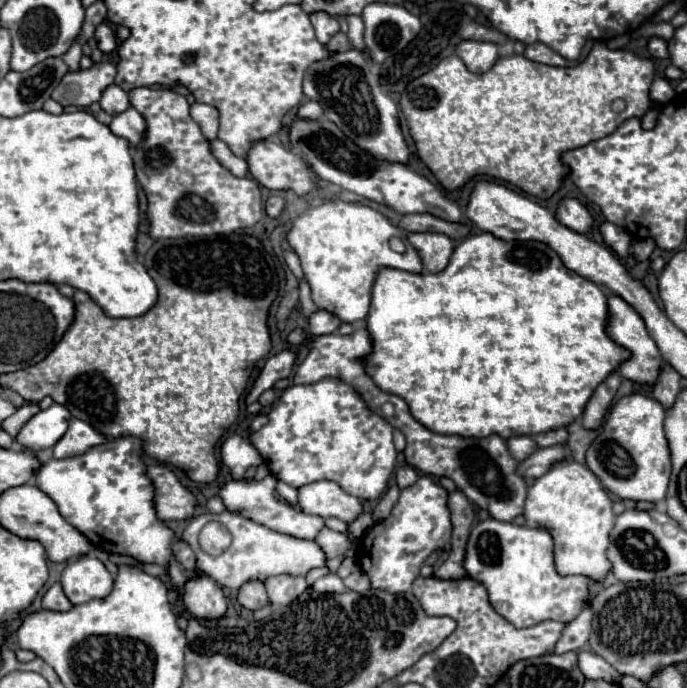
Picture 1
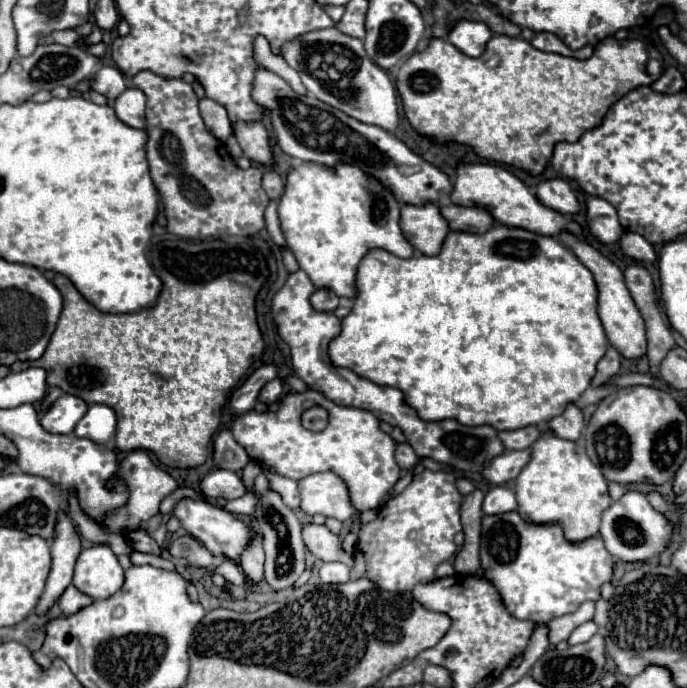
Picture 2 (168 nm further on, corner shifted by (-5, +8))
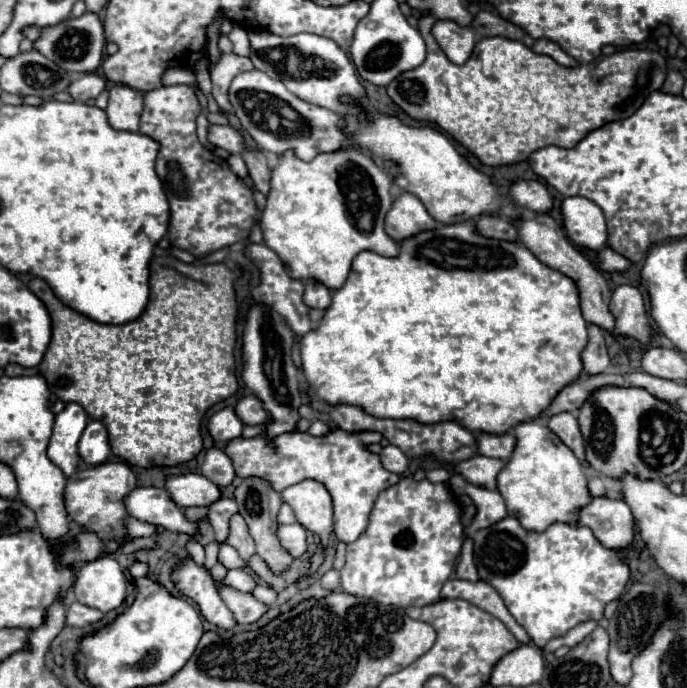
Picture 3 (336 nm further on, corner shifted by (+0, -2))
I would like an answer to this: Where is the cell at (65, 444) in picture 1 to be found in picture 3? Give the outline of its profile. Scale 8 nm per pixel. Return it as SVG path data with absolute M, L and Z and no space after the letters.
M90 420L88 426L84 428L78 442L78 454L84 464L92 464L92 466L102 464L108 458L110 454L108 432L100 420Z

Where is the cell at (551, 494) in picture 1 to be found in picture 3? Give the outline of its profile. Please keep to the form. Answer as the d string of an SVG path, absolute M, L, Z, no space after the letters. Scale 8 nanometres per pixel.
M536 420L518 424L514 428L514 434L518 438L516 450L510 456L504 470L498 474L498 492L506 500L508 514L518 518L518 522L530 532L544 532L548 526L552 526L556 522L578 524L580 510L592 502L592 496L588 490L588 480L586 480L586 470L584 470L582 462L574 456L574 452L550 428L542 426Z

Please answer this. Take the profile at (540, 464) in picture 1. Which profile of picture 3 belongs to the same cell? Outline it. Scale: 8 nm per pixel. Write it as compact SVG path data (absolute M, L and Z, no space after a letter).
M474 456L462 464L456 466L456 470L474 486L494 490L496 488L496 476L498 472L506 466L504 460L500 458L488 458L488 456Z

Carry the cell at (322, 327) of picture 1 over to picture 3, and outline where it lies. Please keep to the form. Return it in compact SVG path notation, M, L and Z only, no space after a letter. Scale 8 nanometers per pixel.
M308 280L306 282L306 292L304 292L304 304L308 308L320 308L320 310L326 310L332 302L332 294L326 286L322 286L320 282L314 282L314 280Z

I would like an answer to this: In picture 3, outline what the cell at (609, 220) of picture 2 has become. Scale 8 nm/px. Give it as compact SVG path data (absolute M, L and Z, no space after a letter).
M572 196L562 202L564 230L568 238L580 246L590 250L600 250L606 246L608 228L604 220L604 212L590 200Z

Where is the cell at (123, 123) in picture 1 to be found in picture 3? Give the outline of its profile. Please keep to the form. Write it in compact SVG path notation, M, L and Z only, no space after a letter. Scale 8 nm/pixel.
M112 86L106 116L112 128L138 132L142 114L142 92L126 86Z

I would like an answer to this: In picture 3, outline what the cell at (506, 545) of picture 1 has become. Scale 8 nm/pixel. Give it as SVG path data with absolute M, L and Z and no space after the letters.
M512 516L474 534L474 564L478 568L480 580L498 590L508 612L516 618L520 626L524 626L538 648L544 648L546 642L556 636L564 636L572 626L584 620L600 620L604 606L624 592L630 578L628 566L620 562L618 552L602 548L590 528L552 524L546 532L538 534L524 530Z

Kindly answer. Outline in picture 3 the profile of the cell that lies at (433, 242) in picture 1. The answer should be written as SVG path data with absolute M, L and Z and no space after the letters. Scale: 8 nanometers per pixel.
M402 192L394 200L390 212L386 214L386 234L398 244L434 226L436 226L436 220L426 212L426 206L422 204L422 200L418 200L418 196L410 192Z

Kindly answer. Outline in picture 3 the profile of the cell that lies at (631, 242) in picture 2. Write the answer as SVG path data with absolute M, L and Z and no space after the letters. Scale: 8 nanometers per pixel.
M604 246L600 250L600 260L602 260L600 268L606 272L624 272L630 268L630 260L626 256L618 254L616 250L612 250L610 246Z

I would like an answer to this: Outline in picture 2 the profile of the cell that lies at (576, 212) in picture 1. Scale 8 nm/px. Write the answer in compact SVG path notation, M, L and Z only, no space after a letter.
M551 178L551 180L541 180L537 184L535 196L539 202L551 210L557 210L561 214L575 214L579 210L579 202L571 186L561 180L561 178Z

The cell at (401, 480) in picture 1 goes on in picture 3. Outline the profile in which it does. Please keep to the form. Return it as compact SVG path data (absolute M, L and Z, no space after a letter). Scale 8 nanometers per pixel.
M384 446L382 452L380 452L380 458L382 458L382 464L388 472L394 472L394 474L404 474L406 468L408 468L408 458L406 454L398 448L398 446Z

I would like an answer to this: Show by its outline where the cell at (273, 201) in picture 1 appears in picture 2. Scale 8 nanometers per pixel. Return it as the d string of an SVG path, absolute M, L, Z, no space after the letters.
M269 170L269 172L263 174L263 190L267 192L269 198L279 200L279 196L283 192L283 182L281 182L281 176L275 170Z

